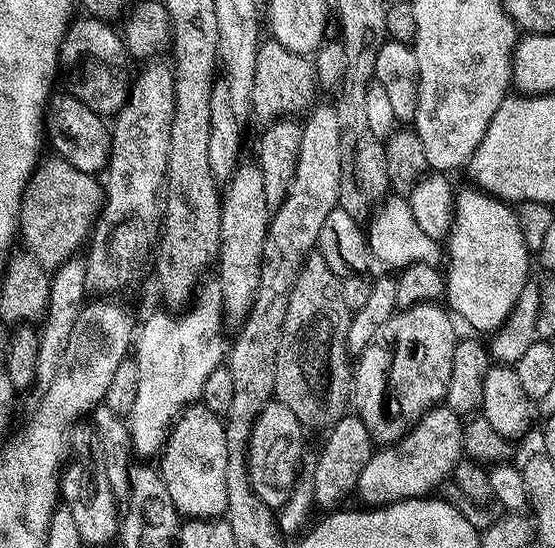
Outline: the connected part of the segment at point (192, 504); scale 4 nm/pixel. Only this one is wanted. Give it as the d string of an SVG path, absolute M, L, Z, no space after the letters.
M202 403L187 406L175 418L157 461L159 474L169 491L169 499L173 499L173 507L180 518L209 521L226 514L229 487L225 487L225 471L228 467L229 447L224 418L209 411L209 407Z

